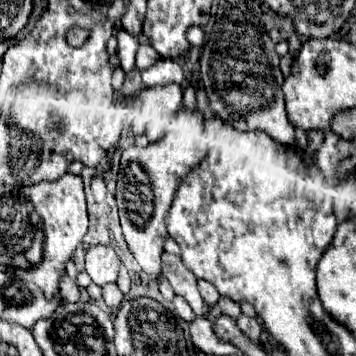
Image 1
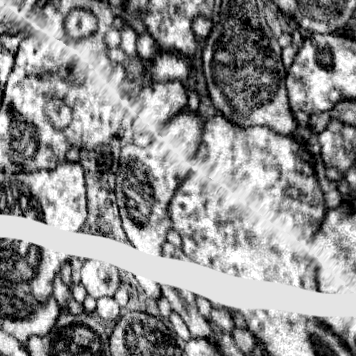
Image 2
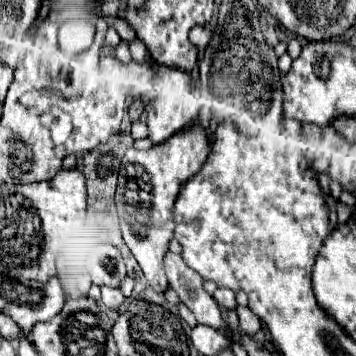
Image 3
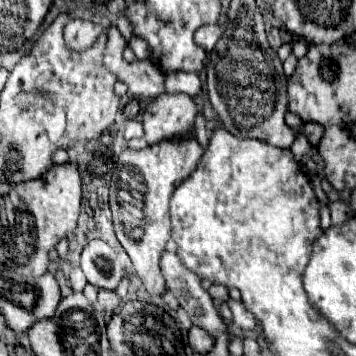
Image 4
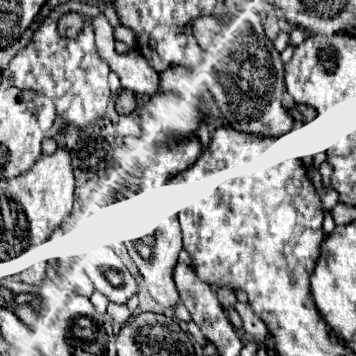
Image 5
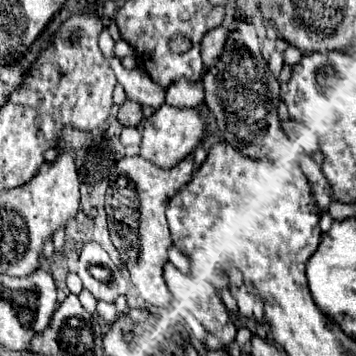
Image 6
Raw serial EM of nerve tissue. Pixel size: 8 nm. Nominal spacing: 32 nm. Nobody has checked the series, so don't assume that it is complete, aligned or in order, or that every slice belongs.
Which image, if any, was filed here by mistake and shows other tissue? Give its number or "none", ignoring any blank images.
none

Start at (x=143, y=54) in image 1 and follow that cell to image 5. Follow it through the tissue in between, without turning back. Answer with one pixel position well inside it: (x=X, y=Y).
(x=122, y=33)

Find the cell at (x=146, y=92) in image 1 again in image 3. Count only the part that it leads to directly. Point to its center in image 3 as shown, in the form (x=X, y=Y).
(x=173, y=111)

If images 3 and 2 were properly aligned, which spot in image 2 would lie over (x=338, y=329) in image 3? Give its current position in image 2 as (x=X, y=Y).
(x=334, y=342)

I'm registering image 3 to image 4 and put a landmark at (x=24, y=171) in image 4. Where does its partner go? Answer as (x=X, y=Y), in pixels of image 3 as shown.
(x=30, y=172)

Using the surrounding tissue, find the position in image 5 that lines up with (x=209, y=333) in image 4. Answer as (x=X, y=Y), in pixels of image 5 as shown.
(x=218, y=342)

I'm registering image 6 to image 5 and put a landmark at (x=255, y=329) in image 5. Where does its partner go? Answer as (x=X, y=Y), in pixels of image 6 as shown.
(x=249, y=313)

